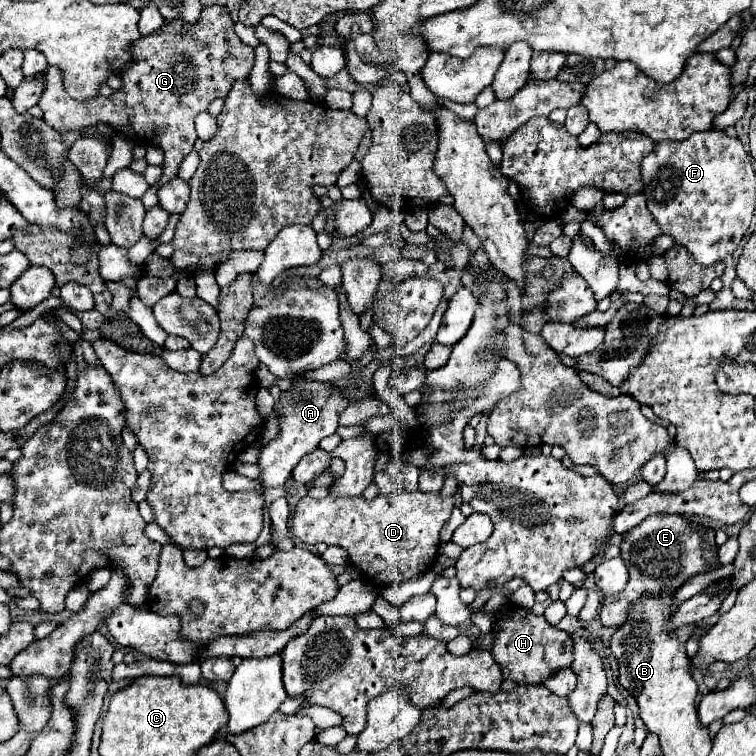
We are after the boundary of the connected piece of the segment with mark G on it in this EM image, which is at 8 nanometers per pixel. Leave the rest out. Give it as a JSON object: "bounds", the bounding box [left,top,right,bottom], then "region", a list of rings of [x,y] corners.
{"bounds":[38,5,254,187],"region":[[[224,5],[202,7],[200,19],[194,25],[182,19],[164,21],[156,33],[140,37],[130,45],[132,61],[128,61],[120,73],[122,89],[110,97],[98,95],[88,101],[76,101],[68,97],[60,69],[48,67],[46,89],[38,101],[44,111],[42,119],[60,133],[104,123],[136,145],[160,147],[164,151],[164,177],[156,185],[160,187],[164,181],[176,177],[180,161],[194,147],[194,117],[206,111],[214,99],[224,99],[232,81],[246,79],[252,71],[254,51],[240,41],[232,27],[230,9]]]}

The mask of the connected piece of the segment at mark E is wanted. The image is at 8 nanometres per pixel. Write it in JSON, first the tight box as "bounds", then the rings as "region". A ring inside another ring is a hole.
{"bounds":[600,515,722,627],"region":[[[654,515],[636,525],[634,529],[622,535],[622,553],[630,581],[626,589],[618,597],[606,597],[600,607],[600,621],[604,627],[620,627],[628,619],[628,607],[638,603],[644,595],[648,597],[664,597],[676,593],[688,579],[696,575],[708,575],[718,571],[722,565],[718,563],[718,545],[714,541],[714,529],[702,527],[696,529],[684,515]],[[712,551],[714,559],[708,563],[704,553]]]}

